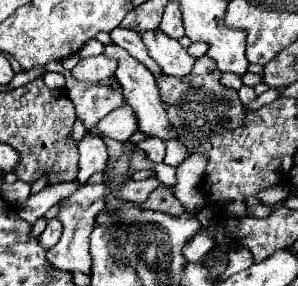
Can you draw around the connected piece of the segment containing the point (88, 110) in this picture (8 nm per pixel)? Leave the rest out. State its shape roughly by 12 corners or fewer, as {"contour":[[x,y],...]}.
{"contour":[[61,62],[47,70],[65,76],[77,120],[87,128],[125,104],[119,88],[71,78]]}

